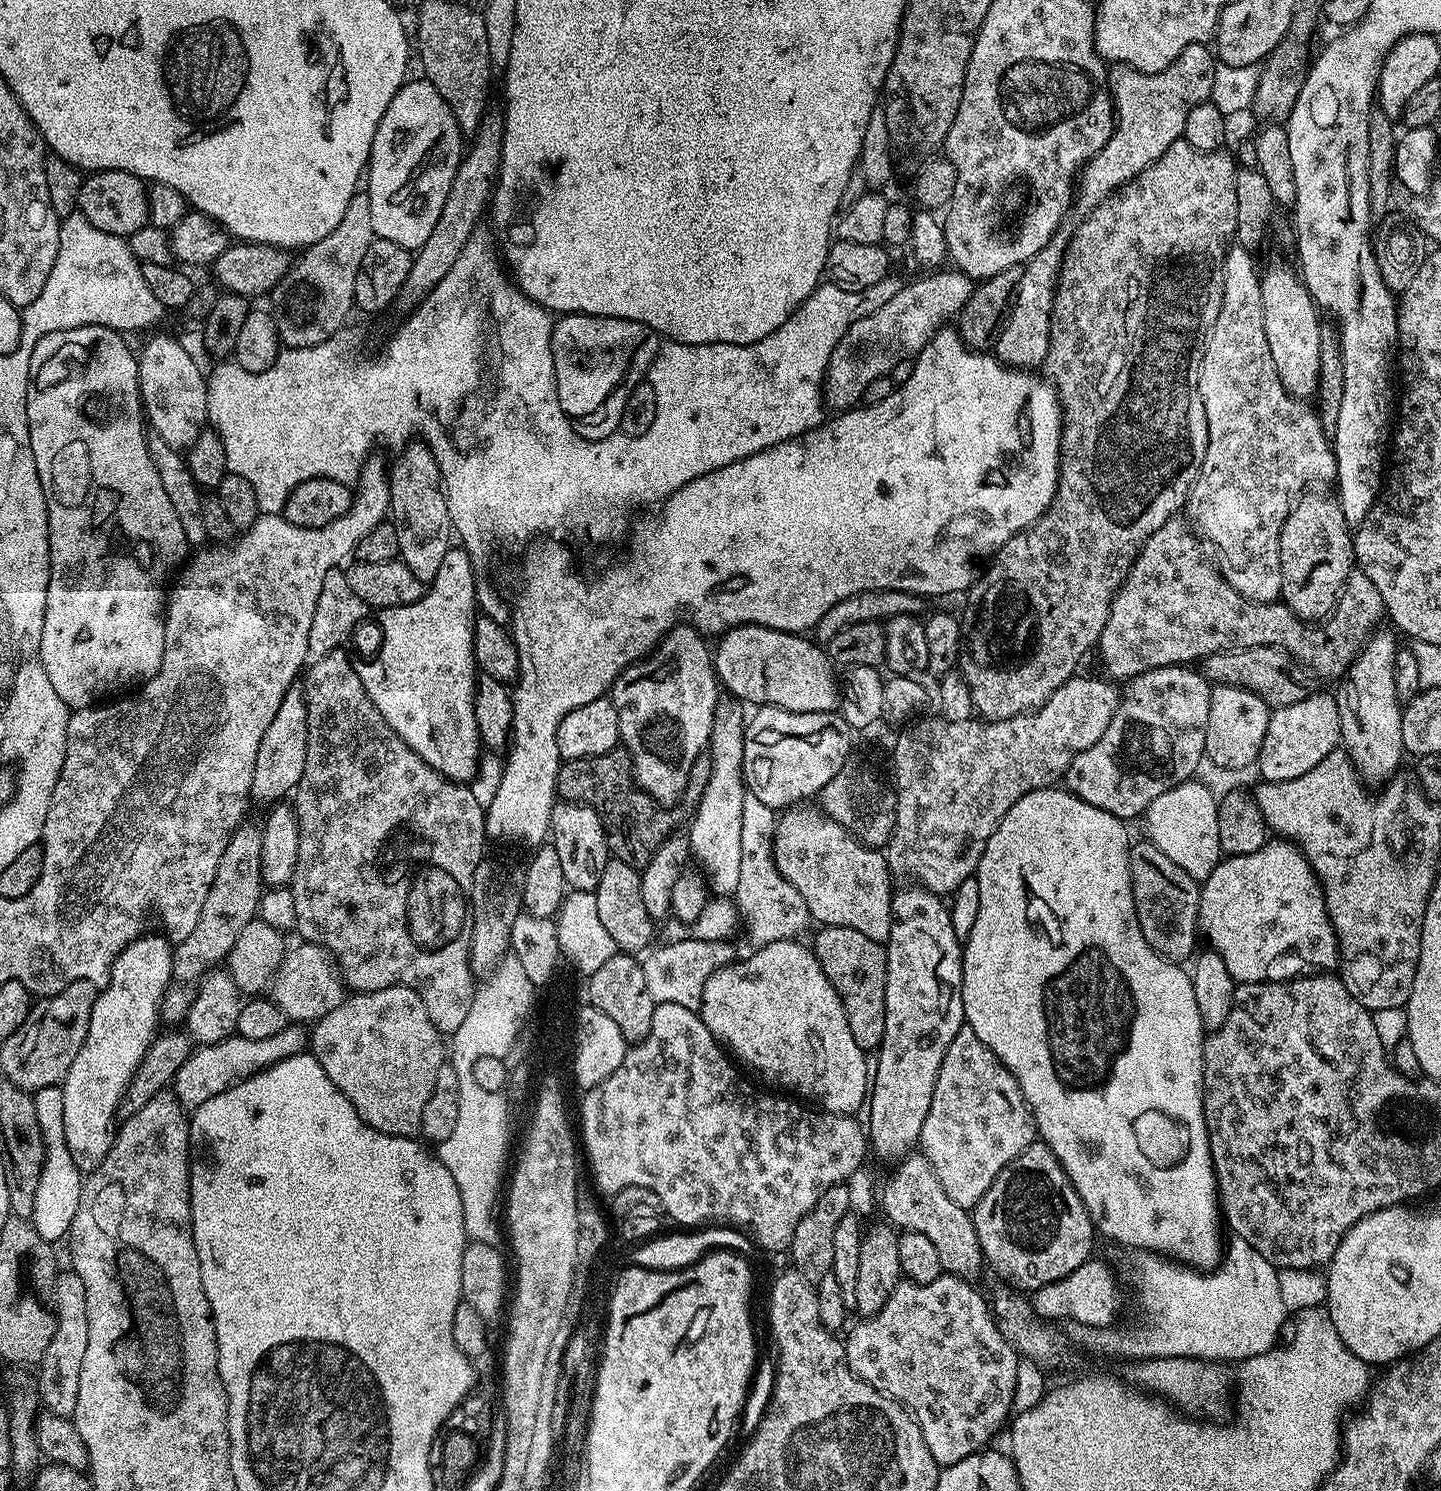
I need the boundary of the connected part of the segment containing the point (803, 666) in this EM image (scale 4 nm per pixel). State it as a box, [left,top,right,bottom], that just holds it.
[714,624,838,712]

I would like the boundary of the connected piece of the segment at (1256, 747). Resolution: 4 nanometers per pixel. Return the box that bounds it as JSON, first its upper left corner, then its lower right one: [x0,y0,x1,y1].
[1204,683,1270,768]

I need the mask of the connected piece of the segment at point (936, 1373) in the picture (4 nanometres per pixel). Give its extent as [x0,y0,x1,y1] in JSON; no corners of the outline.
[843,1274,1021,1466]

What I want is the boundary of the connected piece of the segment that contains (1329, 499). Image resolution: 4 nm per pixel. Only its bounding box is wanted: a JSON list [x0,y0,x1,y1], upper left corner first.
[1280,490,1354,622]

